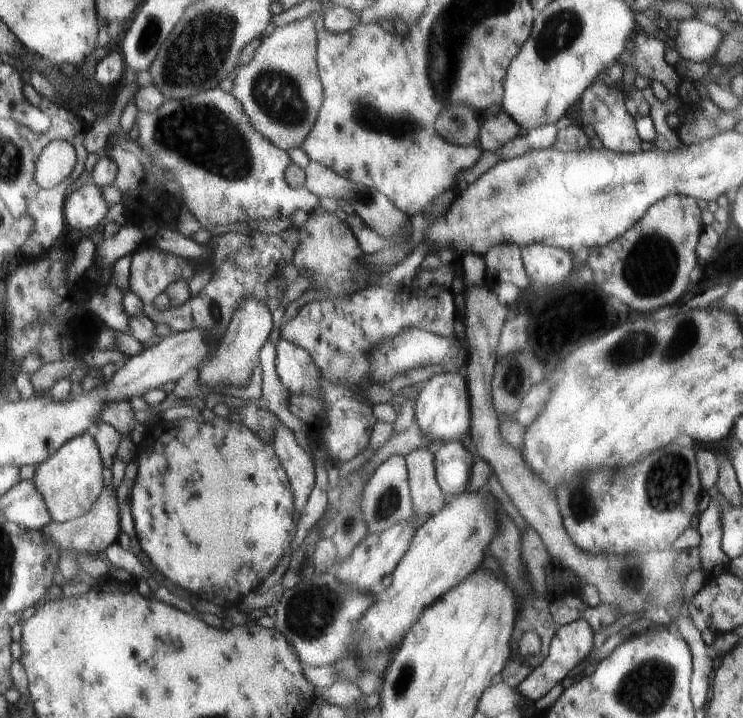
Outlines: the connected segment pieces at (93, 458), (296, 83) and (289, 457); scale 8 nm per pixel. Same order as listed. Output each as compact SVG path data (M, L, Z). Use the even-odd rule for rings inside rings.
M86 430L36 468L35 483L45 496L54 521L65 523L82 518L99 500L105 486L102 482L103 460L100 460L101 454L96 443L92 430Z
M311 15L294 21L281 27L276 27L270 36L262 36L261 46L256 50L256 54L246 66L238 68L238 76L234 78L234 88L232 94L240 98L244 110L251 123L263 135L267 136L277 147L282 150L301 148L303 142L307 140L308 134L315 126L319 118L319 110L323 106L326 96L323 91L322 79L319 77L318 67L318 33L314 29L316 16Z
M276 419L273 428L276 454L288 471L295 497L295 514L298 517L307 503L309 494L315 485L315 466L312 454L298 445L294 432L280 419Z

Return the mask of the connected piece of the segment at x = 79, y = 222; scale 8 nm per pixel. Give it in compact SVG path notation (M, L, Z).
M91 181L74 191L67 198L65 211L72 228L83 231L86 235L90 228L95 230L107 211L101 187Z

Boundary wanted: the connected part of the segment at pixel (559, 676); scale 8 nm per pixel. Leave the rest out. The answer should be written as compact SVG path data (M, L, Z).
M578 619L559 627L552 637L547 657L540 663L540 666L533 668L530 676L526 677L516 688L530 702L546 696L552 686L556 686L560 680L564 680L569 675L568 672L574 666L578 666L593 651L592 648L594 648L594 634L592 634L592 626L589 622Z

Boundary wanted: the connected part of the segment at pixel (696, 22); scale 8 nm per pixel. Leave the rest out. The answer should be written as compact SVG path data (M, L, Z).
M697 18L684 19L679 21L678 46L675 47L683 59L704 62L717 54L724 37L716 25L703 23Z

